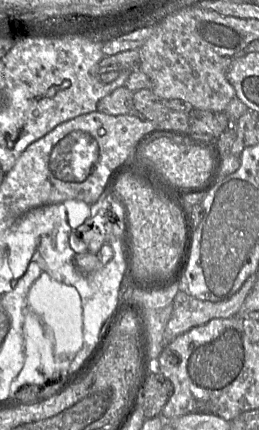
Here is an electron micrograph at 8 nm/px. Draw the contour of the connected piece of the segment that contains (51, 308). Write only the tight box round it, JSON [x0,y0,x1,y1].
[27,273,84,360]

